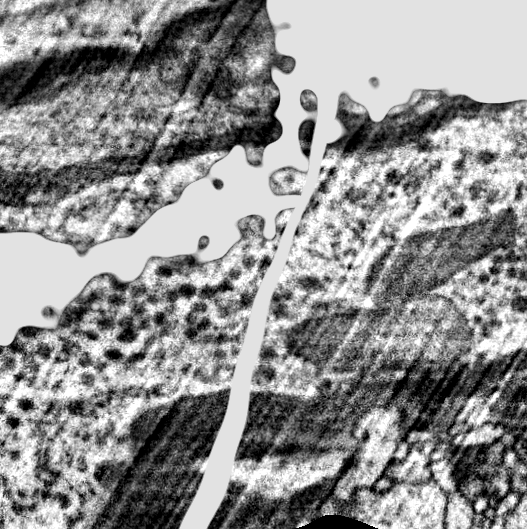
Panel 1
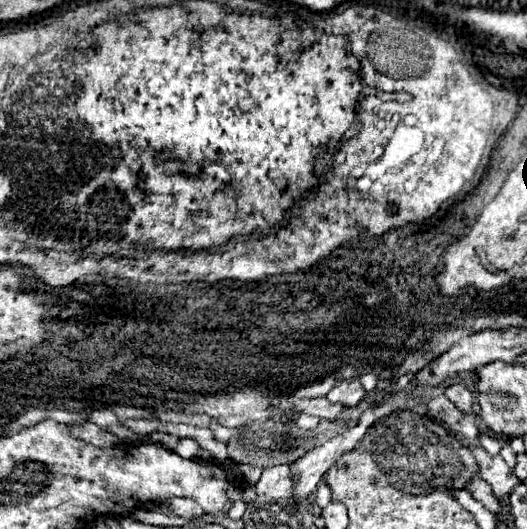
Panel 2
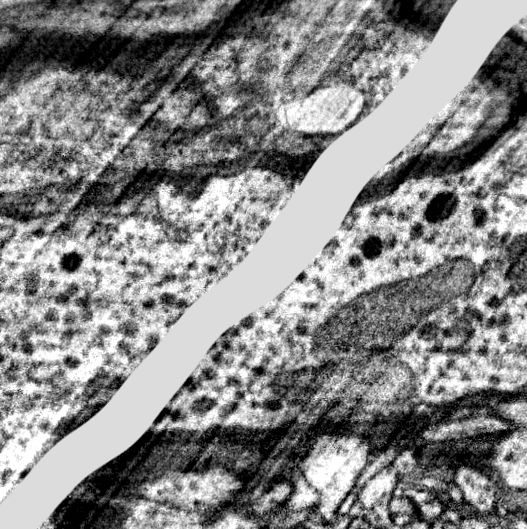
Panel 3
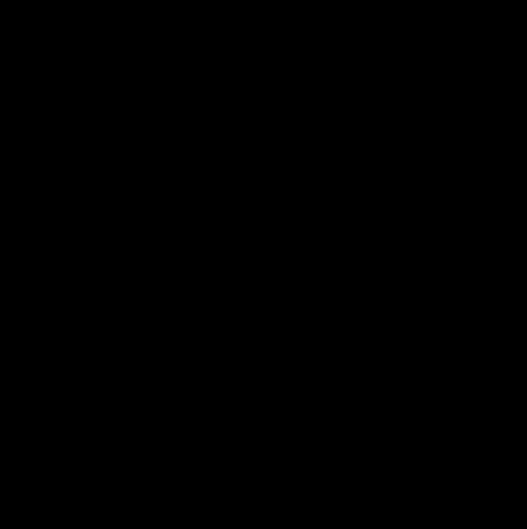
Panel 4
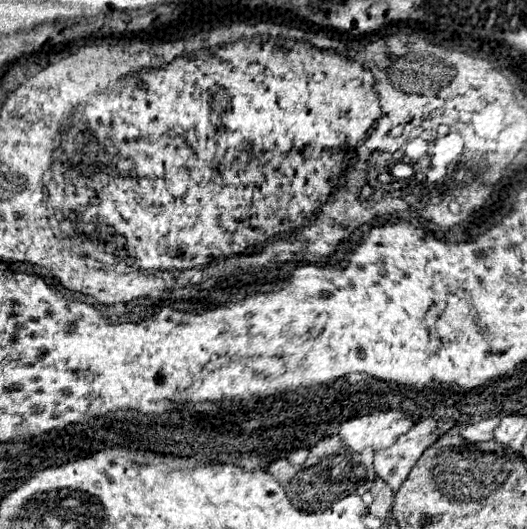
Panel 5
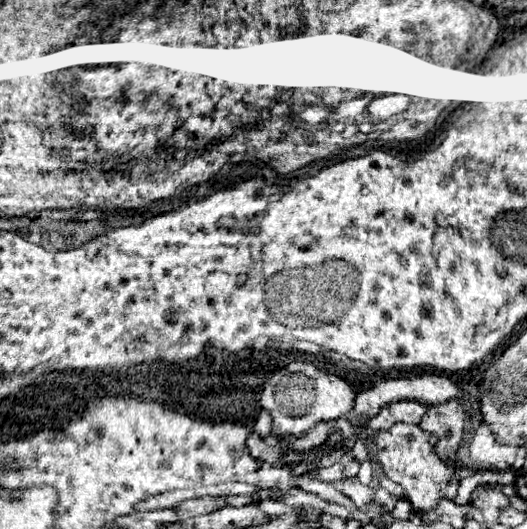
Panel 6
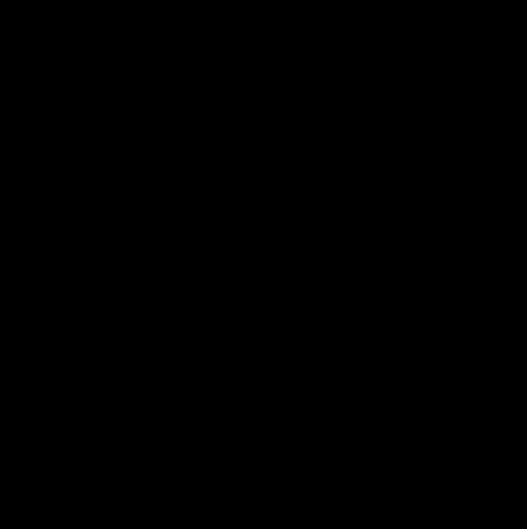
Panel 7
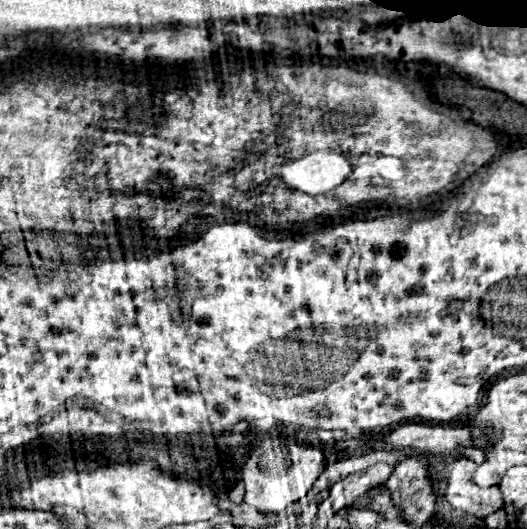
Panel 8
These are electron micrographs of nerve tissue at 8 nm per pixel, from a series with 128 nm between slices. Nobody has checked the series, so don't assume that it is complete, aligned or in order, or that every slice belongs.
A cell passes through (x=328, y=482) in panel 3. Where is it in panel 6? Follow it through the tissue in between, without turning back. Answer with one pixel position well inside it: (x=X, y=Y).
(x=299, y=397)

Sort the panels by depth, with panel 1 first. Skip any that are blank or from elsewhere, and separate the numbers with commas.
1, 3, 8, 6, 5, 2

